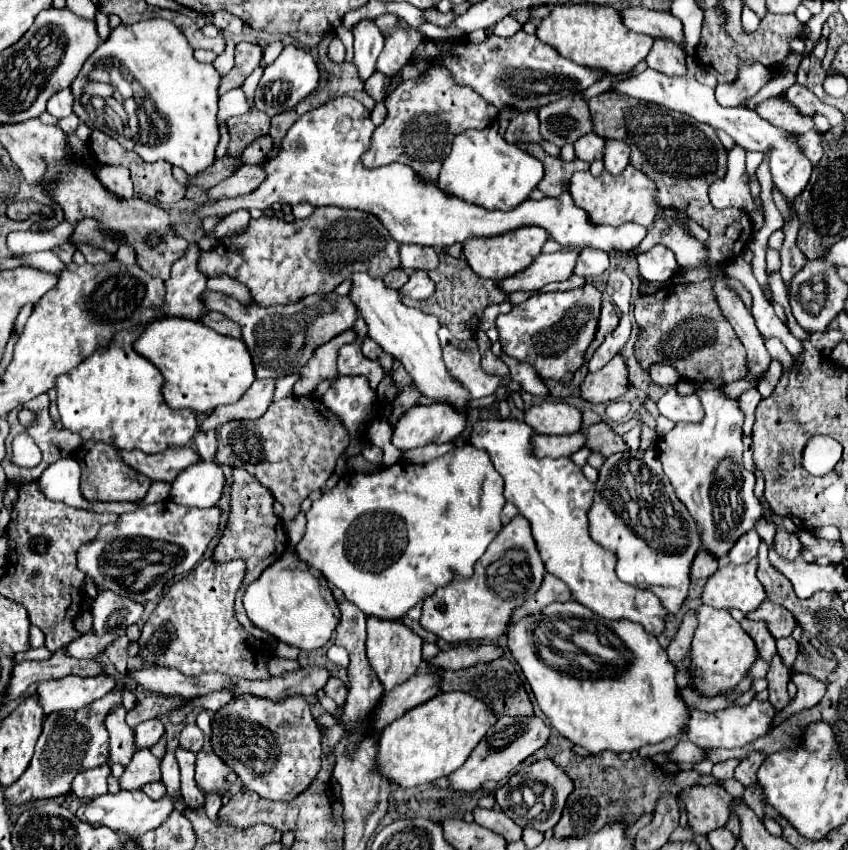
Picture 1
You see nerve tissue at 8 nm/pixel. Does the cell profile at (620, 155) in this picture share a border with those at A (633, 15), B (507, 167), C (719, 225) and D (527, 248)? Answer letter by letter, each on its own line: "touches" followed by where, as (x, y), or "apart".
A: apart
B: apart
C: touches (623, 142)
D: apart

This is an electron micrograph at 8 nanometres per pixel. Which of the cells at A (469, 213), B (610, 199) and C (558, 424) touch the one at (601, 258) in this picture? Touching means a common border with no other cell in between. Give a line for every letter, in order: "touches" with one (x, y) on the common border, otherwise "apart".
A: touches (597, 249)
B: apart
C: apart

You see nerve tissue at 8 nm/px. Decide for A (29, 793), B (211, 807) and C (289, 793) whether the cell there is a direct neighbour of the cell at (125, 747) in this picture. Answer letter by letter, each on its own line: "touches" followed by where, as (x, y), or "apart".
A: touches (108, 730)
B: apart
C: apart

